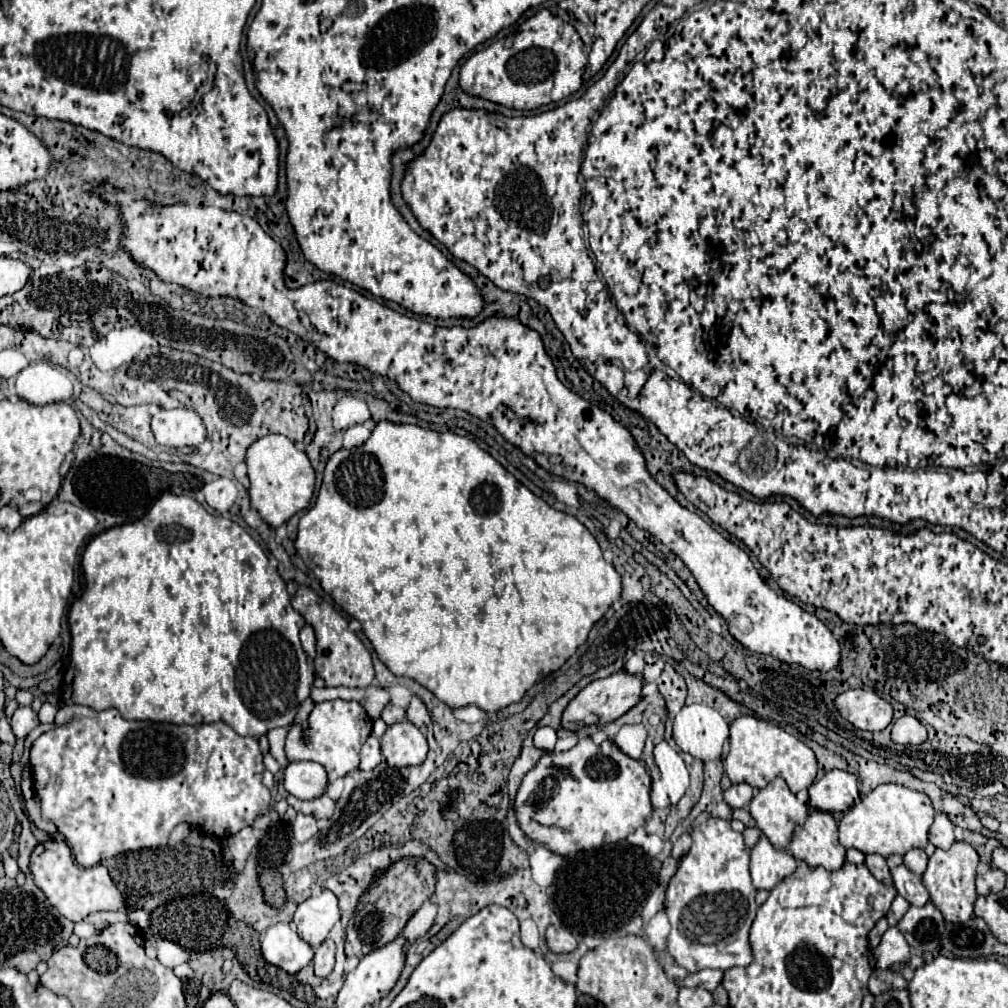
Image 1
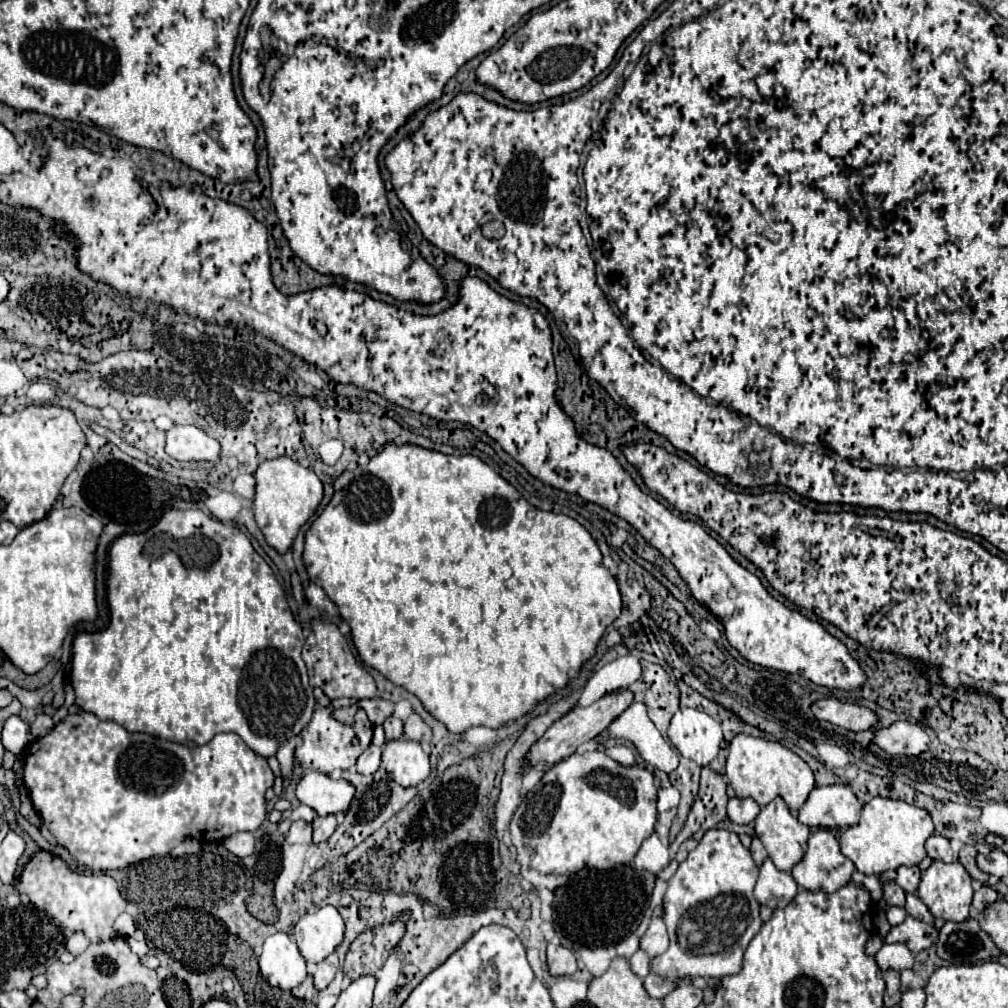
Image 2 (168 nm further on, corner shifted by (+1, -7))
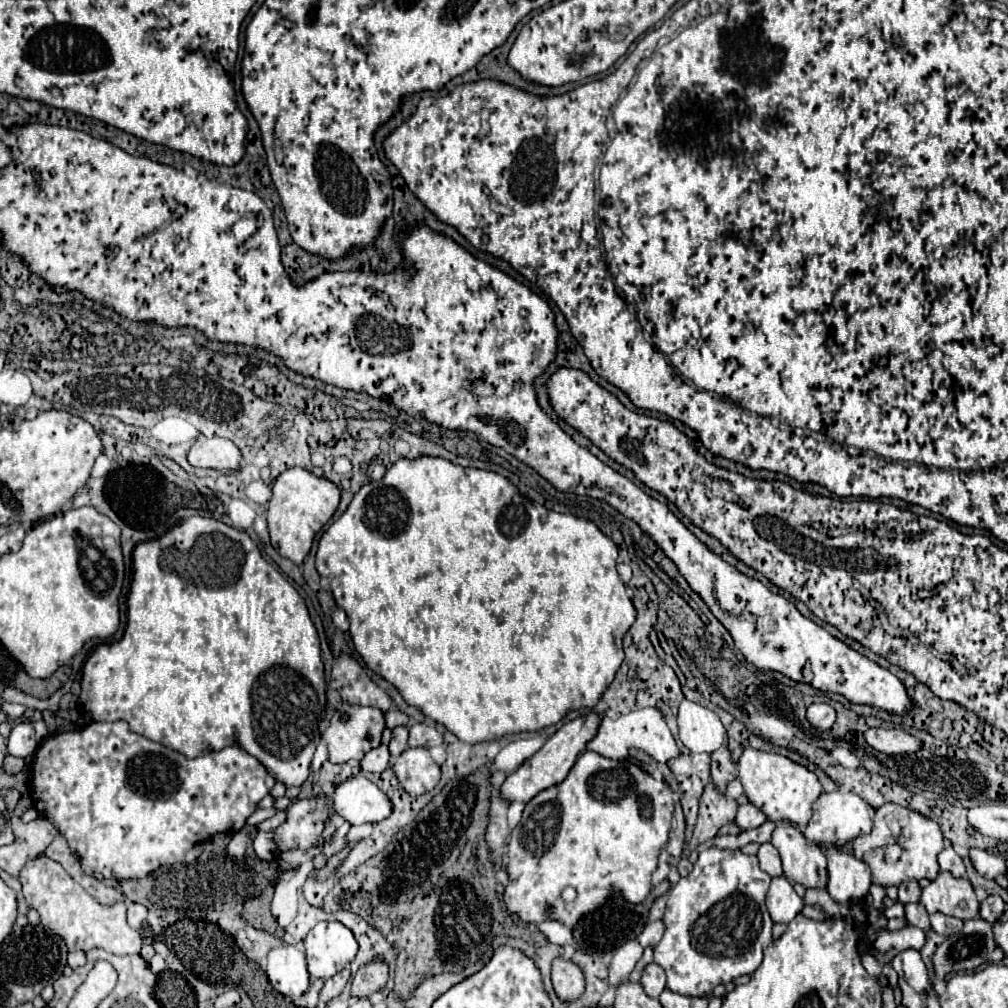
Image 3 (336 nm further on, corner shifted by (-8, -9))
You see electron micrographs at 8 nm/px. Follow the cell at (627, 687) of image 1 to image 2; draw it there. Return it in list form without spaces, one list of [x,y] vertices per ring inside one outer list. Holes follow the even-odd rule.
[[[622,689],[622,691],[606,693],[604,697],[600,697],[598,701],[594,701],[594,703],[588,705],[588,707],[574,707],[574,709],[570,709],[570,713],[566,713],[564,717],[560,717],[560,719],[544,733],[544,737],[538,739],[538,741],[532,745],[532,749],[530,749],[530,753],[528,753],[528,759],[532,761],[532,765],[538,765],[538,763],[542,763],[542,761],[554,765],[554,763],[558,763],[560,759],[572,755],[582,743],[586,743],[586,741],[598,737],[602,731],[606,731],[606,729],[610,727],[610,723],[612,723],[622,711],[626,711],[626,709],[630,707],[632,699],[634,699],[634,695],[632,695],[628,689]]]

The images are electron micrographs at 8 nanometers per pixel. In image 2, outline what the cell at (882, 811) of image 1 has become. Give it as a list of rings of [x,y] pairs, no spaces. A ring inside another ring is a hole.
[[[874,797],[864,805],[860,821],[842,833],[840,847],[860,873],[882,875],[884,871],[898,869],[900,865],[918,865],[926,857],[924,843],[932,833],[932,817],[926,809],[920,809],[900,799]]]

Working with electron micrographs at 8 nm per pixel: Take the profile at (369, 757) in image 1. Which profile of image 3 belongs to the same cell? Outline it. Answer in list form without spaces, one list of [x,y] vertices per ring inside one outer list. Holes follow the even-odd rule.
[[[379,745],[377,749],[371,749],[369,753],[365,753],[365,757],[361,761],[361,767],[365,771],[379,773],[379,771],[387,769],[387,763],[389,763],[389,751],[387,751],[385,745]]]

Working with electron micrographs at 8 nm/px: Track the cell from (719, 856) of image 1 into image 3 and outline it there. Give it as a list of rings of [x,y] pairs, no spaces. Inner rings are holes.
[[[717,847],[699,855],[693,871],[667,891],[667,911],[663,915],[665,935],[655,947],[655,963],[659,963],[667,973],[667,989],[687,997],[709,997],[717,985],[731,983],[741,975],[751,975],[759,967],[763,949],[773,941],[773,921],[765,907],[769,883],[771,877],[761,871],[755,855]]]

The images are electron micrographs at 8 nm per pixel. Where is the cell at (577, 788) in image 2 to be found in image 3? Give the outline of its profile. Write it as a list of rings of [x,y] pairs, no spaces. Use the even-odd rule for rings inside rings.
[[[593,751],[581,753],[563,783],[553,785],[553,787],[541,791],[539,795],[535,795],[535,797],[525,805],[521,821],[519,821],[517,827],[511,831],[509,851],[507,851],[507,859],[509,859],[509,861],[507,861],[507,865],[505,865],[505,871],[507,871],[507,875],[509,875],[509,885],[507,885],[505,891],[503,891],[503,903],[507,905],[509,913],[517,915],[523,923],[535,923],[535,925],[537,925],[537,923],[541,923],[541,921],[555,919],[555,921],[561,921],[563,925],[575,929],[581,917],[585,917],[585,915],[601,909],[601,907],[607,903],[607,899],[611,899],[611,897],[619,897],[619,899],[623,899],[623,901],[627,901],[627,903],[639,905],[639,903],[649,895],[649,891],[651,891],[651,875],[653,875],[653,871],[657,869],[657,857],[659,857],[661,849],[665,847],[665,843],[667,843],[667,839],[669,839],[669,827],[671,827],[671,819],[673,819],[673,797],[671,797],[671,795],[673,795],[673,791],[671,791],[671,787],[669,787],[665,781],[653,779],[647,771],[643,771],[641,767],[637,767],[637,765],[631,763],[631,761],[611,761],[611,759],[607,759],[607,757],[595,755]],[[569,885],[575,887],[575,891],[577,891],[577,899],[575,899],[573,903],[565,903],[565,901],[561,899],[561,891],[563,891],[565,887],[569,887]]]

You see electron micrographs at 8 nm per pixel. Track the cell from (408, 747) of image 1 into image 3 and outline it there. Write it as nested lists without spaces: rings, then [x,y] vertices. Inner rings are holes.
[[[425,747],[403,751],[403,755],[395,761],[393,771],[401,787],[413,797],[431,791],[439,783],[439,767],[431,761]]]

